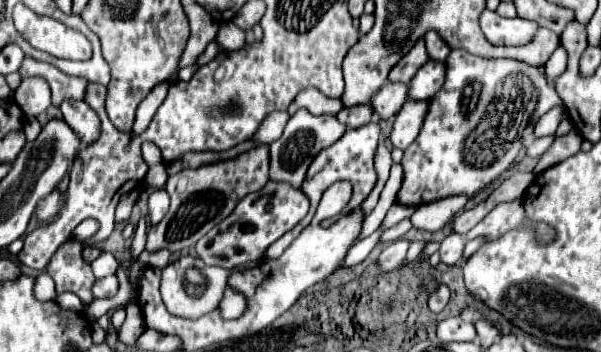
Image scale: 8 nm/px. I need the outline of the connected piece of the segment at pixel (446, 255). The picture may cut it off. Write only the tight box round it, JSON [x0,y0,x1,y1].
[440,233,466,267]

